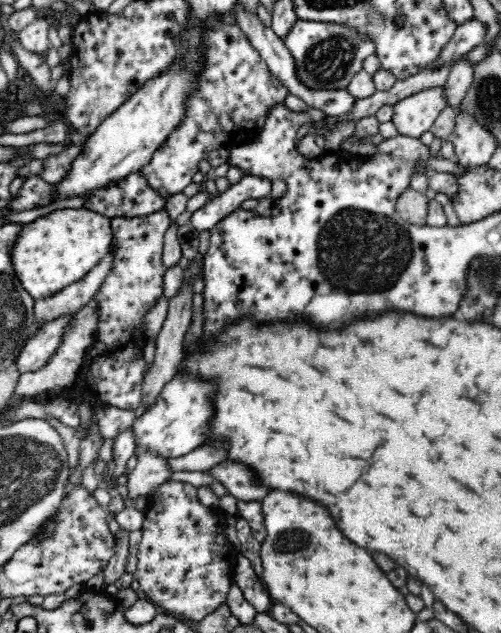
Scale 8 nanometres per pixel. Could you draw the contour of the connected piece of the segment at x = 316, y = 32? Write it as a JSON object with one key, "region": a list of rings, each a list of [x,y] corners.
{"region":[[[299,19],[283,40],[295,61],[298,79],[314,91],[346,89],[352,77],[362,70],[362,61],[368,55],[375,54],[373,41],[341,23]]]}

